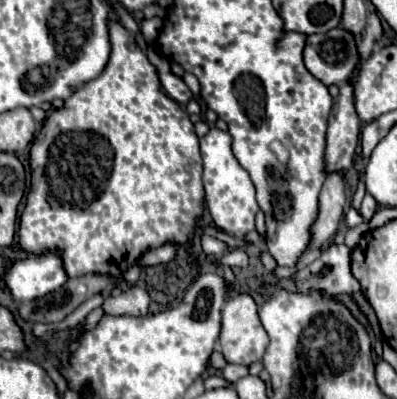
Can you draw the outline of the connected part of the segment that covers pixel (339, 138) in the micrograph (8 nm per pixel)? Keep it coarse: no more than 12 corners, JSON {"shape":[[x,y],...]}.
{"shape":[[353,84],[333,100],[327,174],[351,168],[361,132]]}

